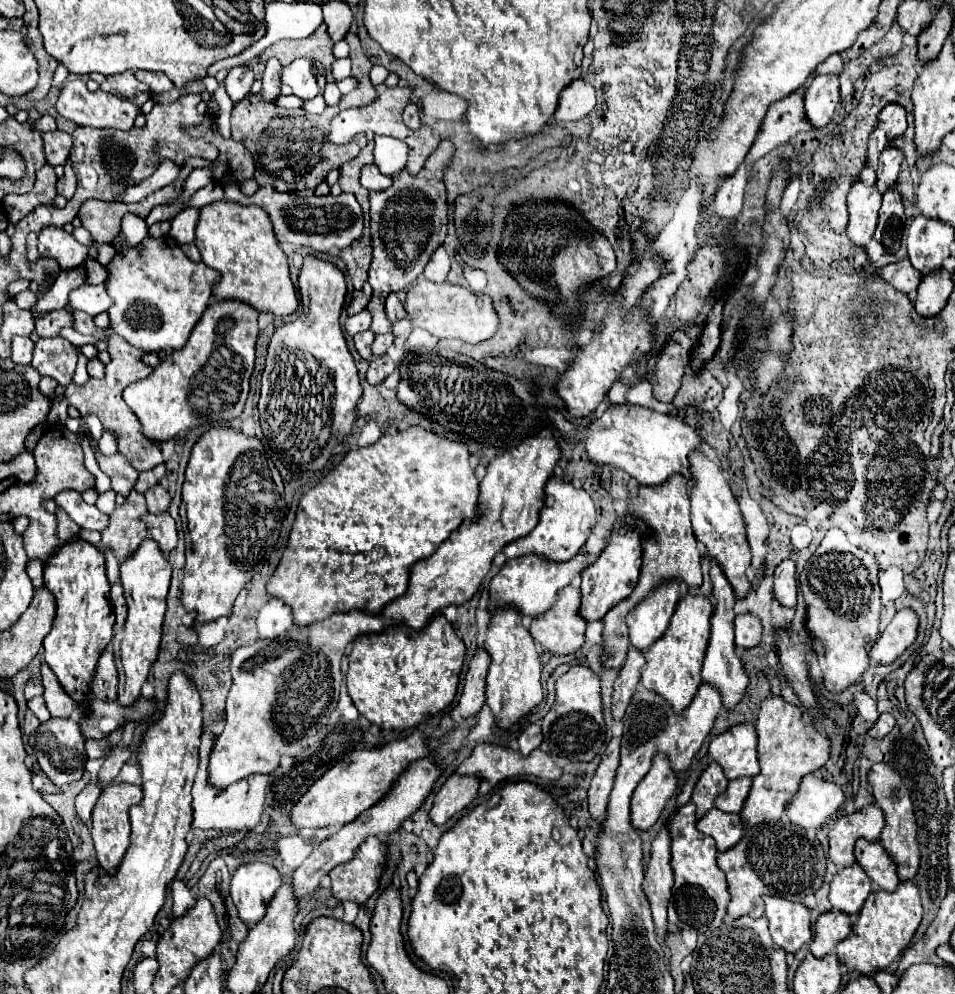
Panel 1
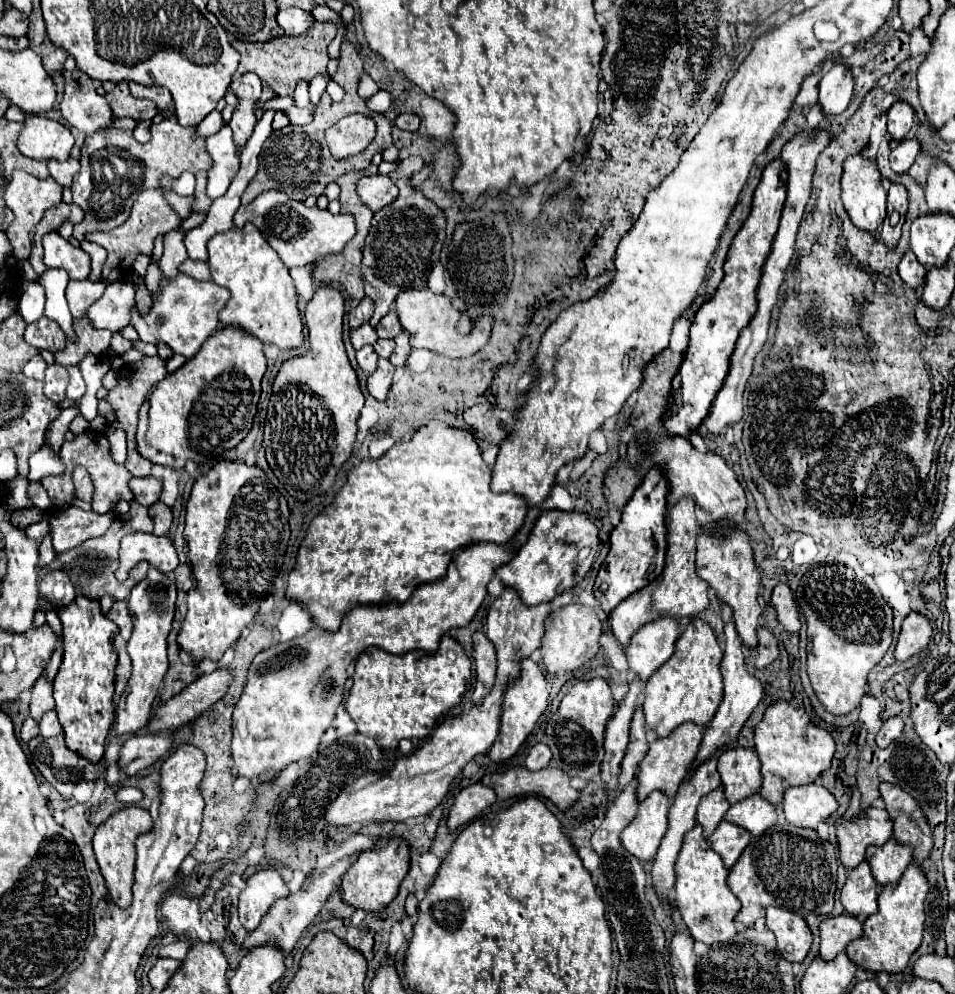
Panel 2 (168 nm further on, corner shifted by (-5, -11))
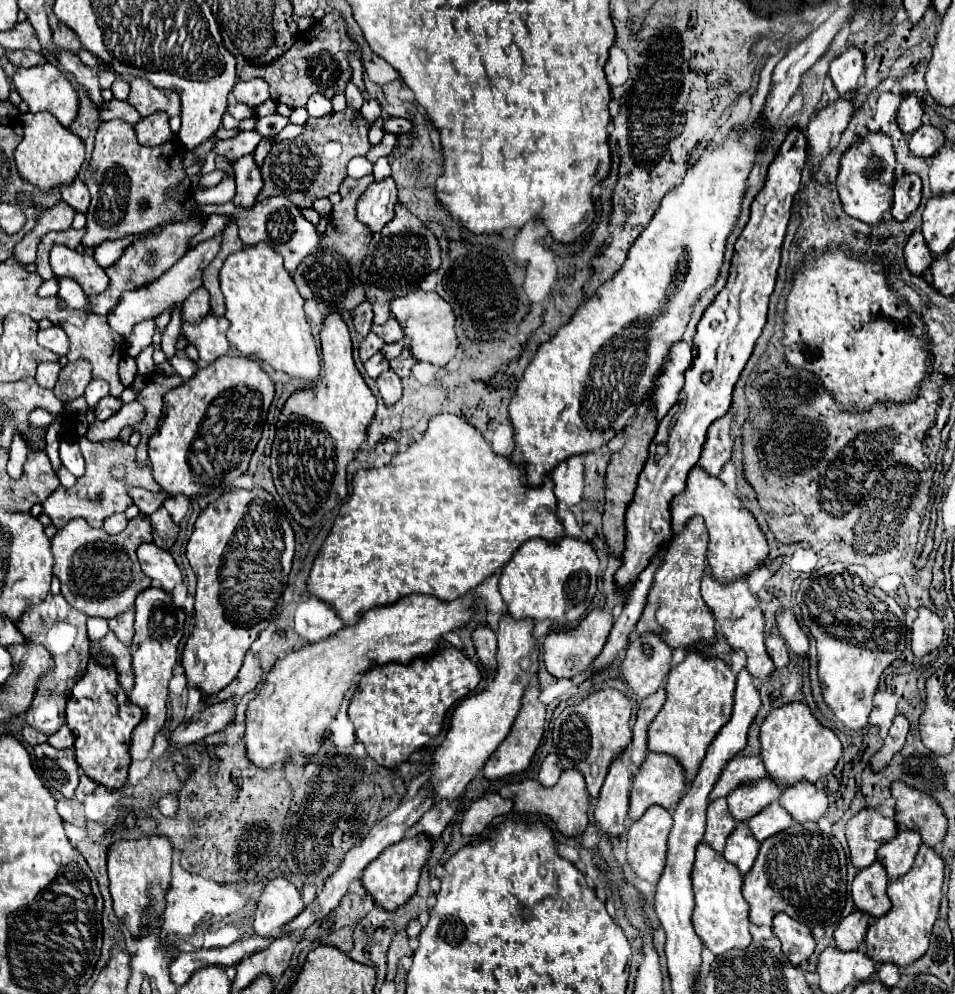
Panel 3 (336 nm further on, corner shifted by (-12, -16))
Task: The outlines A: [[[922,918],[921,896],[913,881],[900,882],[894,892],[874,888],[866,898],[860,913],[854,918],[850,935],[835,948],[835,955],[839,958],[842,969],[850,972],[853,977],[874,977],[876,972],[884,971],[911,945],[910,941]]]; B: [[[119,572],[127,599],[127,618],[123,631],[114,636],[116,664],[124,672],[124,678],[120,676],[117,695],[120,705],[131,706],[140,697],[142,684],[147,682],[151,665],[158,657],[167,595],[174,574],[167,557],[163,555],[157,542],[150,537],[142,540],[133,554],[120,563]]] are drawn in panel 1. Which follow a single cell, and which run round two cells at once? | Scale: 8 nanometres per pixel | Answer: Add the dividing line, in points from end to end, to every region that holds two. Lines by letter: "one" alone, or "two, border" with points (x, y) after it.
A: one
B: one

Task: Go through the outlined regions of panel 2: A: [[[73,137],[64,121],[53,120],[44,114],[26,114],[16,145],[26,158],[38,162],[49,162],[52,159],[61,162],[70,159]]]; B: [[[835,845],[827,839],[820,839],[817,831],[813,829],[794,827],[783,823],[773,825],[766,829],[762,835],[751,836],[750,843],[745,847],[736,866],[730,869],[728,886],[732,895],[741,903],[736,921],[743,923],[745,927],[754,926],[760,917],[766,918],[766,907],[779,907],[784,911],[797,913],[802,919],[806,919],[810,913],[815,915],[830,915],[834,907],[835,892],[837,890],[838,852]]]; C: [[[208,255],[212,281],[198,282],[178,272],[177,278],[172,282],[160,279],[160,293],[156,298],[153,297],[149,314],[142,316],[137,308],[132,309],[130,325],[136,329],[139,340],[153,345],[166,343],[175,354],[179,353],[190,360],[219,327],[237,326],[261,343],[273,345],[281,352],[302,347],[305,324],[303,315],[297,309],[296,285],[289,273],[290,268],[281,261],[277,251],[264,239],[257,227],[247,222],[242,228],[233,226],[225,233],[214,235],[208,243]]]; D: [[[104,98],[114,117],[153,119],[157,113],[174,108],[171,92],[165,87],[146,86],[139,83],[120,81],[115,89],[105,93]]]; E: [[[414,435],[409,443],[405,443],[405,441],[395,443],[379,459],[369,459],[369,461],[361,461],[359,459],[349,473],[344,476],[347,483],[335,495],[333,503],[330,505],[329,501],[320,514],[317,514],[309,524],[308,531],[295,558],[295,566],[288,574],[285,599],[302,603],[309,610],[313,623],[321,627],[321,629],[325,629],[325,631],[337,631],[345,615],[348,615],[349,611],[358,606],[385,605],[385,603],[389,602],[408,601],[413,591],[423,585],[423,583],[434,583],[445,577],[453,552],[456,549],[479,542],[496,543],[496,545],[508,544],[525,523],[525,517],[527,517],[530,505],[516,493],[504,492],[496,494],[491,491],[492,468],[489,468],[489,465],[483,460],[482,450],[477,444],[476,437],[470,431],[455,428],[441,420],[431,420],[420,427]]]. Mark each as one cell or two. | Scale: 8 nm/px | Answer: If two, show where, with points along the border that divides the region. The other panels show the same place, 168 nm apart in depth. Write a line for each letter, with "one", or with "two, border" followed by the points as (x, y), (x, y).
A: one
B: one
C: two, border (212, 281), (224, 287), (229, 293), (228, 301), (217, 315), (219, 326)
D: two, border (128, 82), (128, 91), (135, 98), (151, 101), (158, 112)
E: one

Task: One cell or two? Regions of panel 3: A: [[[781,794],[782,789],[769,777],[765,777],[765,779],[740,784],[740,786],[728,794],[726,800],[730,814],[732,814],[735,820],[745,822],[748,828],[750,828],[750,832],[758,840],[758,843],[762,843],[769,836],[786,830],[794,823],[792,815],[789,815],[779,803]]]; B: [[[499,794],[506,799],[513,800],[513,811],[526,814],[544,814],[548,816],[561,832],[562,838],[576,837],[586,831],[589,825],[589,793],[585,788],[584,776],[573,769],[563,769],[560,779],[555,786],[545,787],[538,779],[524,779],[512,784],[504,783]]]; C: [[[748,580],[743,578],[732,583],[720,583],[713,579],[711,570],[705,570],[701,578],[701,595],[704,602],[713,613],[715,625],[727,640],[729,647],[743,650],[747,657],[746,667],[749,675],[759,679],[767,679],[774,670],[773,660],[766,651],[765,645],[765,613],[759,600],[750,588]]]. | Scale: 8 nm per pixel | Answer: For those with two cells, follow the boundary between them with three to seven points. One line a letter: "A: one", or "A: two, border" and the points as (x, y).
A: two, border (778, 801), (771, 801), (744, 821)
B: one
C: one

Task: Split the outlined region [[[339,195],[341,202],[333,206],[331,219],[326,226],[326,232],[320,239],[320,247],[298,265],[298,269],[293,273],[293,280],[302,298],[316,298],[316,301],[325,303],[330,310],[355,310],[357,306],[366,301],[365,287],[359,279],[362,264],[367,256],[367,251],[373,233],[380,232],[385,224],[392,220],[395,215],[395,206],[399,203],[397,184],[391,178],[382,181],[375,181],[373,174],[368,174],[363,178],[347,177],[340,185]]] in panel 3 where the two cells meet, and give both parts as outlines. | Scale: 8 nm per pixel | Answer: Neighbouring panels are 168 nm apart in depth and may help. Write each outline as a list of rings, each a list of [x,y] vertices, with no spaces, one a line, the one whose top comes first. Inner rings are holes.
[[[373,174],[358,179],[347,177],[342,181],[339,189],[341,202],[333,206],[319,249],[302,261],[293,273],[293,280],[302,298],[316,298],[316,301],[325,303],[333,311],[353,311],[366,301],[365,287],[359,277],[373,232],[367,224],[357,219],[356,205],[372,182],[375,182]]]
[[[391,177],[372,182],[357,201],[357,219],[367,224],[371,232],[380,232],[394,217],[397,203],[397,184]]]

